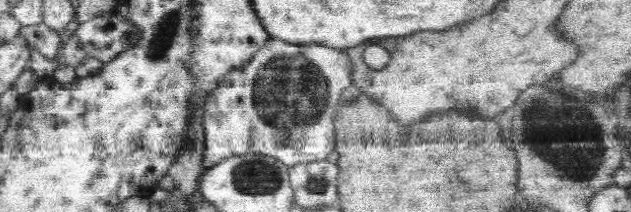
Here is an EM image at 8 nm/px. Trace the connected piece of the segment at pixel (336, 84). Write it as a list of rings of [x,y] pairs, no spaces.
[[[266,38],[248,60],[218,76],[216,86],[207,91],[203,114],[205,152],[201,166],[214,167],[230,156],[245,153],[261,153],[276,158],[289,168],[301,163],[327,161],[336,145],[333,120],[336,108],[341,104],[340,94],[352,84],[354,63],[346,52],[346,48],[330,48],[316,42],[288,44],[278,38]]]

